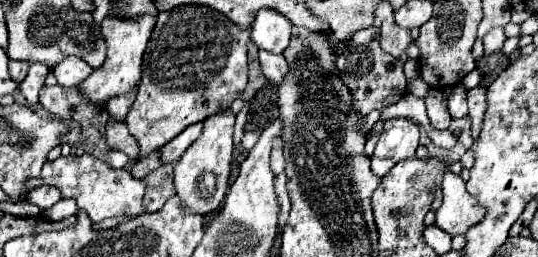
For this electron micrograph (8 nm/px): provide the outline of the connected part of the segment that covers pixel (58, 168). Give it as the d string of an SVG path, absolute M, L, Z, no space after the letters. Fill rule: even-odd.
M84 154L84 156L66 156L56 158L54 162L44 162L42 172L37 179L28 180L21 200L26 200L28 193L33 190L33 182L42 182L50 186L58 186L62 198L74 198L78 208L88 212L92 222L102 222L110 216L138 216L146 212L142 198L144 198L144 182L136 180L128 170L112 170L102 160Z

